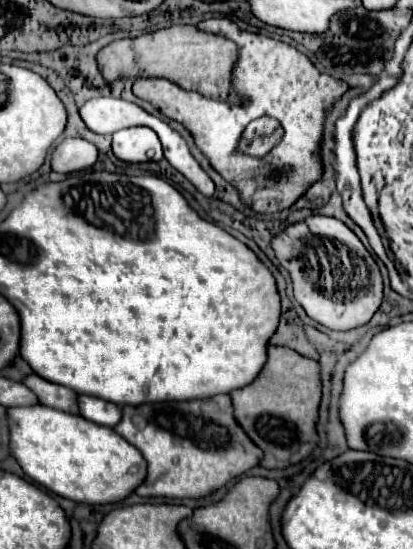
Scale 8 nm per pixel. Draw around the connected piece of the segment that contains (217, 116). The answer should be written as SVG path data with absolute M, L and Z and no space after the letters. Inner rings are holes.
M226 17L202 21L198 23L198 29L222 35L238 45L238 59L232 71L232 91L238 97L238 103L206 99L204 95L186 91L162 77L136 79L134 95L150 101L168 119L180 121L192 133L198 149L208 157L212 167L240 191L242 199L254 211L278 213L288 209L308 189L308 185L322 177L322 163L316 149L322 137L324 115L348 85L318 71L310 59L294 47L264 35L240 31L238 25ZM258 117L272 117L284 129L280 143L260 159L238 151L246 125Z

